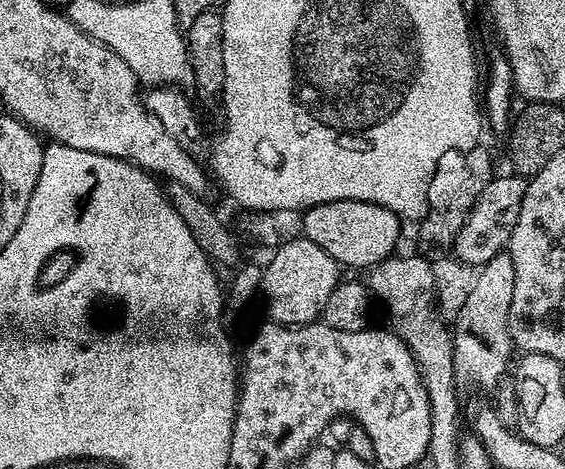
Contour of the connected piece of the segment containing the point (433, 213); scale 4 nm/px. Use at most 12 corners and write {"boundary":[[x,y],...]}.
{"boundary":[[450,149],[428,186],[422,247],[453,247],[494,174],[490,154]]}

